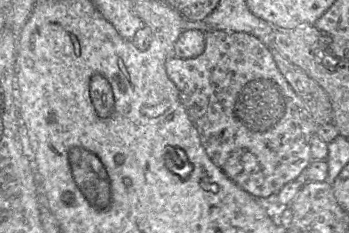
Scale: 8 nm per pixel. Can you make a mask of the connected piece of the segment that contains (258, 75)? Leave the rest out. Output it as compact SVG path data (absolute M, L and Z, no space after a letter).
M215 30L205 34L204 52L190 59L172 55L166 62L167 75L176 85L181 102L212 162L255 198L277 194L312 161L311 139L316 134L317 124L302 99L279 71L269 47L246 33Z

